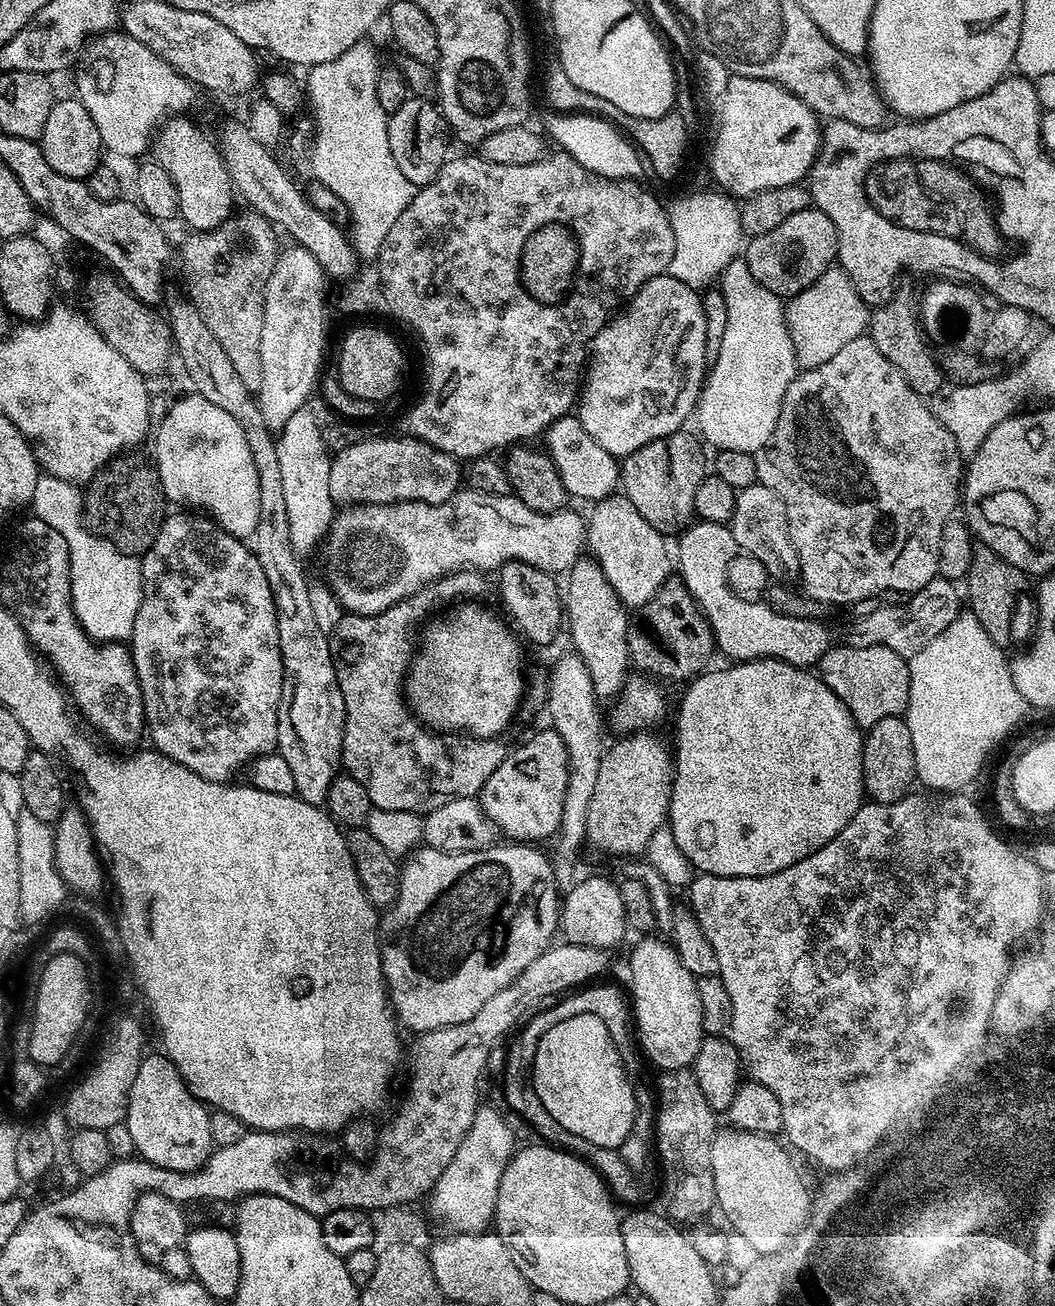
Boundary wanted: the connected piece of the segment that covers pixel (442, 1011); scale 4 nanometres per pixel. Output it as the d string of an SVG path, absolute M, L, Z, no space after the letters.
M503 842L495 846L489 846L477 852L439 852L427 846L413 851L403 861L400 869L400 889L396 895L396 901L383 913L378 924L378 939L380 942L380 965L384 971L384 982L387 995L390 997L391 1007L394 1009L394 1016L401 1025L413 1028L413 1033L429 1032L446 1026L454 1026L474 1018L478 1010L498 990L506 990L534 958L538 958L550 947L548 936L557 935L558 932L558 889L556 879L552 873L552 861L547 855L539 852L539 847L529 846L524 842Z

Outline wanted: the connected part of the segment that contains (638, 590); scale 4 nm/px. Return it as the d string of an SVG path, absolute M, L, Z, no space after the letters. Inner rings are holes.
M622 492L595 501L586 526L586 542L593 557L603 568L607 580L630 608L644 607L671 577L667 539L638 513Z

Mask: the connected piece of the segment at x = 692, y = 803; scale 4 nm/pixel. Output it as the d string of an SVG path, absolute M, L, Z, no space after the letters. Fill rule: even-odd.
M745 660L733 663L732 668L720 668L717 672L705 671L687 685L680 700L680 713L676 716L676 752L674 748L674 775L672 801L668 807L668 820L678 842L678 850L686 854L693 869L705 876L765 876L786 866L794 866L802 858L814 854L826 842L830 842L854 818L861 804L865 803L862 754L864 736L856 719L846 706L826 686L815 671L788 664L785 660Z

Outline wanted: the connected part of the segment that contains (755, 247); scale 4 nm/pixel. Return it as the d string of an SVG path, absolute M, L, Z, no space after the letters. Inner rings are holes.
M810 206L790 214L770 234L751 237L742 252L742 259L750 266L750 274L775 296L791 298L806 290L837 259L836 227L822 209Z

